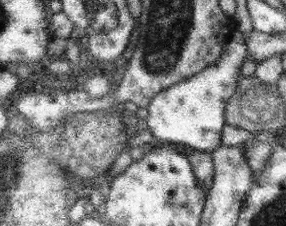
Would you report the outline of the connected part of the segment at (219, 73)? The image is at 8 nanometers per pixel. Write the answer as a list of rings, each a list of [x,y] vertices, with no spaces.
[[[236,29],[224,45],[218,62],[192,78],[166,88],[151,100],[142,114],[146,115],[146,128],[154,141],[185,144],[206,153],[220,147],[222,127],[225,125],[225,106],[235,91],[238,74],[247,56],[246,36]]]

